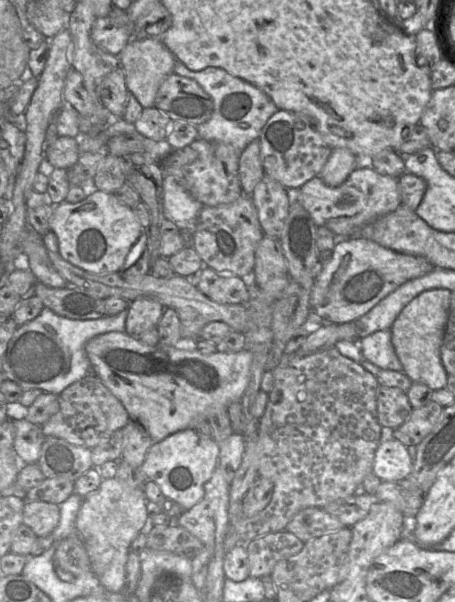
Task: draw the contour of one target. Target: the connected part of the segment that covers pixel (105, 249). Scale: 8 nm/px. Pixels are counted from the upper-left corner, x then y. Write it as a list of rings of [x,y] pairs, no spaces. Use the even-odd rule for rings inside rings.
[[[99,189],[79,202],[64,200],[56,204],[49,226],[58,238],[60,255],[95,274],[121,271],[132,246],[144,231],[132,208],[120,202],[114,193]]]

